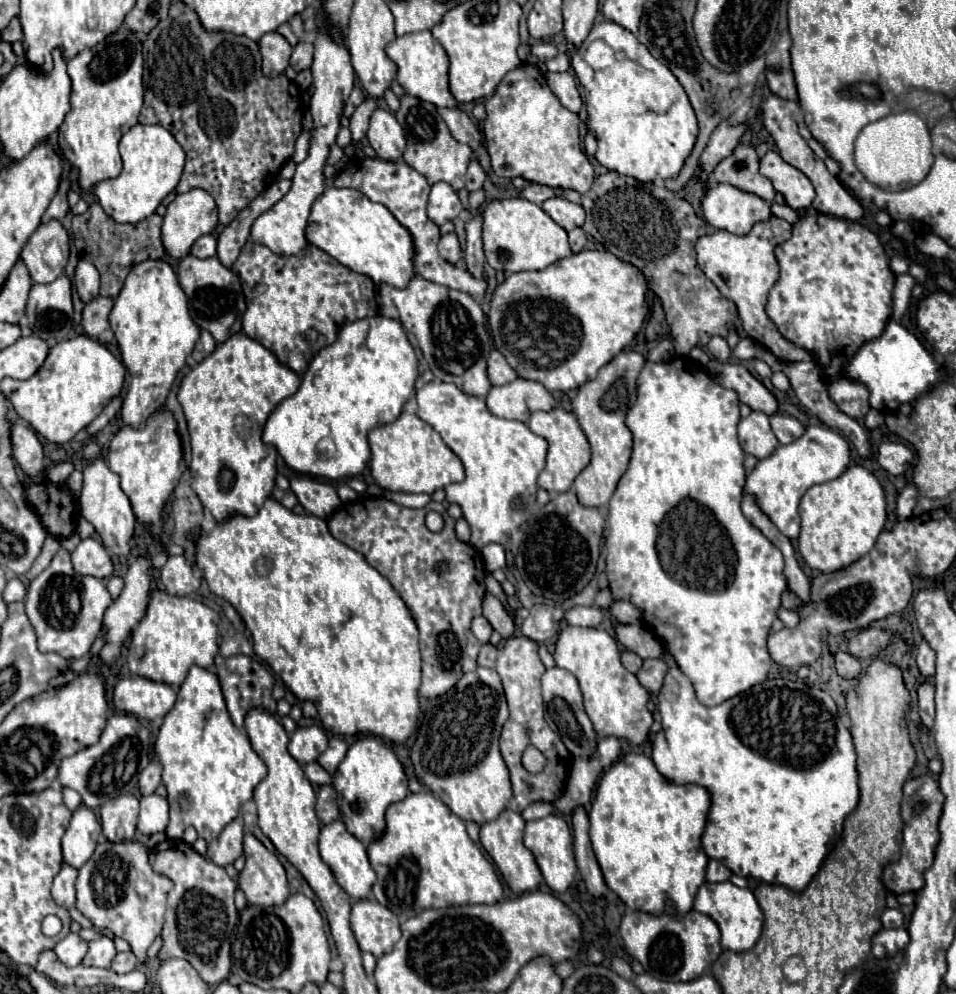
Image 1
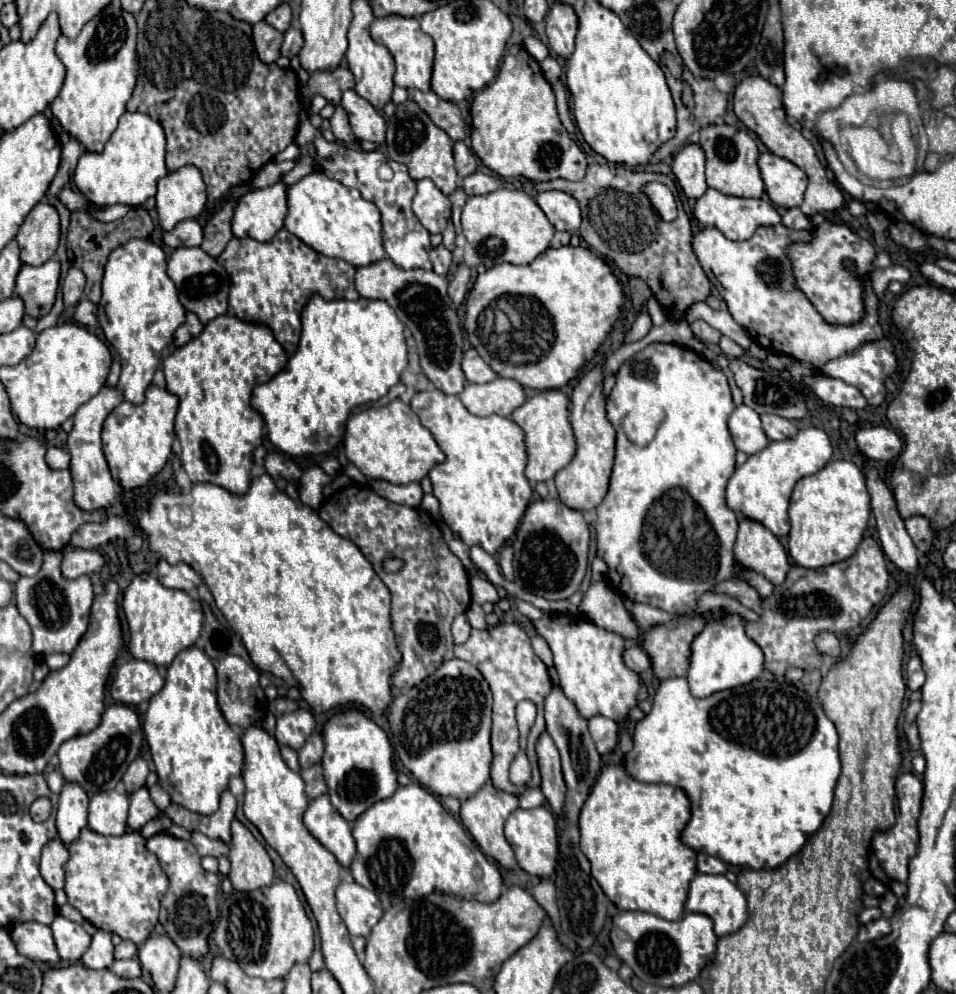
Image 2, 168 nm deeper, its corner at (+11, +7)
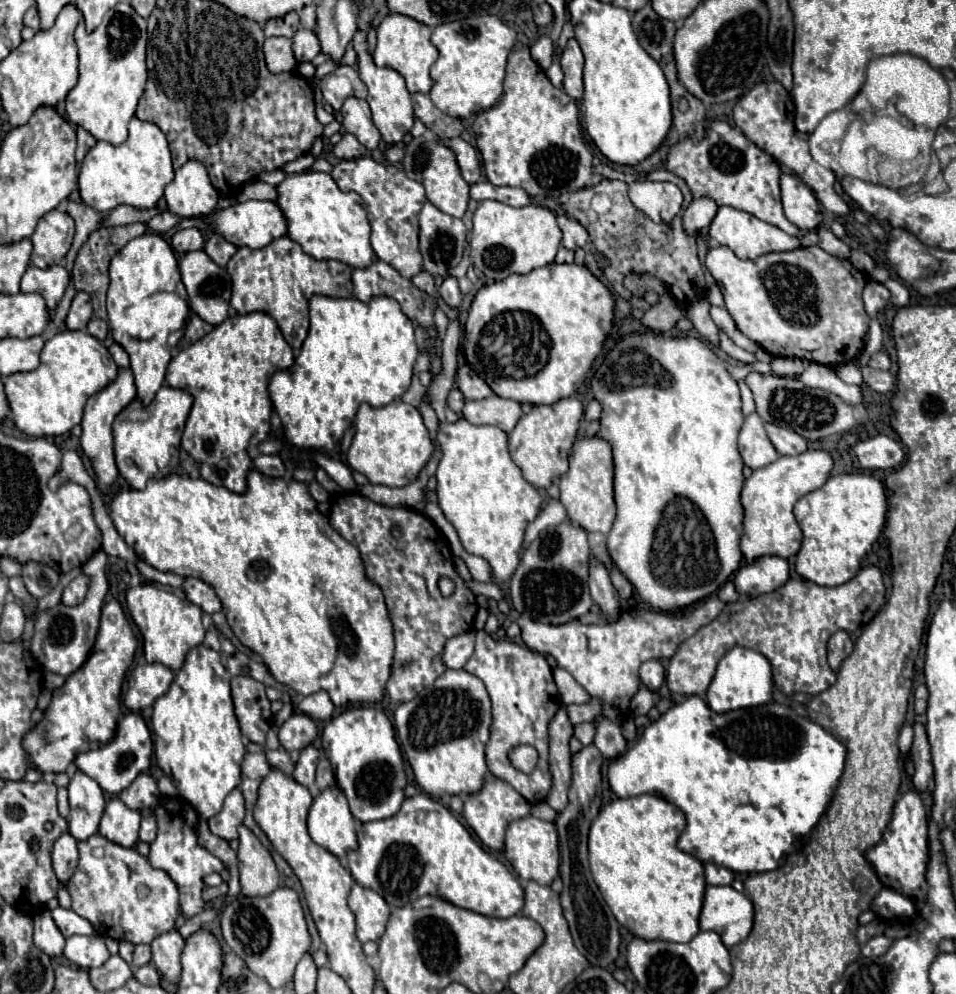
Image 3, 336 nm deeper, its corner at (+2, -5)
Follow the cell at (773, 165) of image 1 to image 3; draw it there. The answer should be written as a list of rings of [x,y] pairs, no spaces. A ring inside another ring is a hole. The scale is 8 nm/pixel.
[[[795,174],[781,176],[781,198],[787,220],[797,228],[801,228],[803,232],[811,232],[821,226],[823,214],[819,210],[819,202],[813,190]]]

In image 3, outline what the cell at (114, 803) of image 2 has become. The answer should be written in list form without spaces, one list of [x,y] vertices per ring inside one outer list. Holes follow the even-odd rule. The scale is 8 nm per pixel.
[[[113,798],[101,818],[99,834],[119,846],[133,848],[139,840],[139,822],[141,814],[137,810],[129,810],[119,798]]]

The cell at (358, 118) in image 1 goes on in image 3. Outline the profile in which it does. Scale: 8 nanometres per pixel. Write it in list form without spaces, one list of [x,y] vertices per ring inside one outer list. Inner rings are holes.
[[[345,134],[341,138],[341,142],[333,148],[333,154],[339,160],[353,160],[353,158],[361,158],[361,156],[371,156],[371,152],[353,134]]]

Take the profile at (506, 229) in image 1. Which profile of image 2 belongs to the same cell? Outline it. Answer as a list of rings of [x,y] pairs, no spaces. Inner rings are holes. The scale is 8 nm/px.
[[[498,188],[484,196],[470,196],[462,210],[464,236],[468,244],[478,252],[482,264],[492,268],[502,262],[510,264],[530,264],[538,254],[542,254],[554,236],[554,226],[548,222],[546,214],[528,194],[520,190]]]

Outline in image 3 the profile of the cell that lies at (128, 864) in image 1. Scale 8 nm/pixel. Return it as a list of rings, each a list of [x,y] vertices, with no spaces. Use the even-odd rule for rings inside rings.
[[[101,834],[79,842],[79,862],[67,882],[73,910],[87,918],[97,932],[113,940],[151,944],[157,934],[175,928],[179,916],[179,892],[163,870],[155,870],[135,848],[123,848]]]

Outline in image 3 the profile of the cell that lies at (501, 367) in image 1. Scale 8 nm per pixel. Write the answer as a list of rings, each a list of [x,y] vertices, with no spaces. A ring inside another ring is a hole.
[[[467,364],[457,368],[455,380],[457,380],[457,388],[465,396],[465,400],[483,400],[493,394],[493,390],[489,390],[489,386],[485,386],[485,382],[481,382],[481,378],[477,374],[473,374]]]

